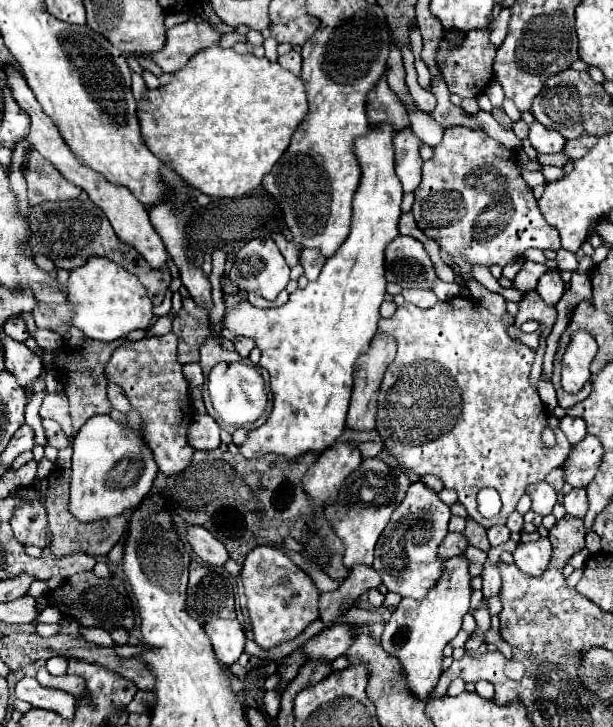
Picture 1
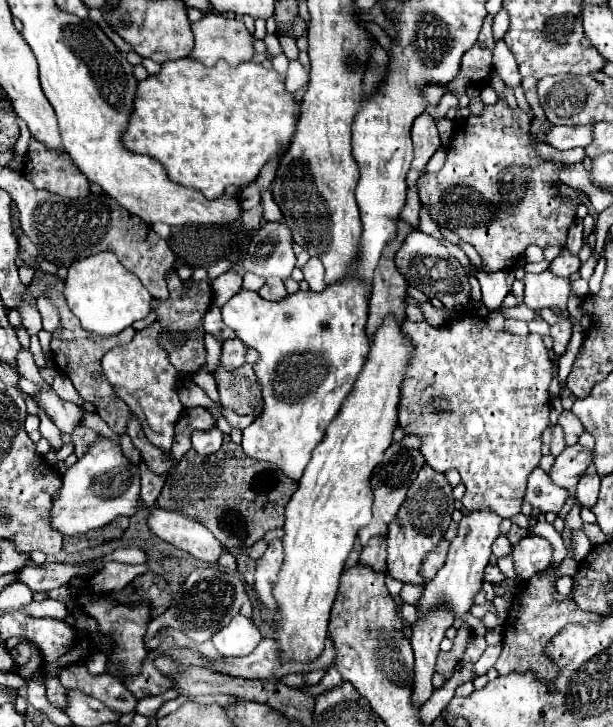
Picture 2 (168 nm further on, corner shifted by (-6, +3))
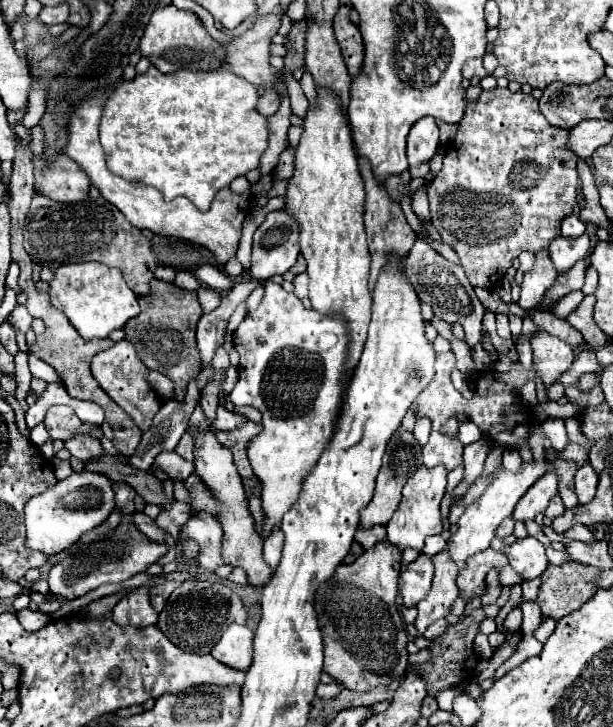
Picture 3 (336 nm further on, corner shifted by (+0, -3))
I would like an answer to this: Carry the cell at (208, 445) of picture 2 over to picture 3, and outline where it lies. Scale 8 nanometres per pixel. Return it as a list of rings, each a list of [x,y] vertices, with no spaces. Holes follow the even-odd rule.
[[[183,434],[183,438],[179,440],[175,452],[185,460],[193,460],[193,438],[189,438],[189,434]]]

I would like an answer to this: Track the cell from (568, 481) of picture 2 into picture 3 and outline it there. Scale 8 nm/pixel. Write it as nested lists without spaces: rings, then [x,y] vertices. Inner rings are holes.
[[[549,470],[545,474],[545,478],[537,480],[527,492],[525,498],[521,498],[521,502],[517,502],[517,510],[513,510],[513,518],[527,522],[533,520],[539,512],[545,510],[545,506],[549,504],[549,500],[557,494],[557,478],[553,474],[553,470]]]

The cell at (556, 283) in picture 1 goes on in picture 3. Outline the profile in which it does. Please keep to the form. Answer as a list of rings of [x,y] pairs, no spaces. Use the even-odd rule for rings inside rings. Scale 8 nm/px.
[[[583,234],[581,238],[565,238],[557,236],[549,244],[551,260],[557,268],[557,272],[567,272],[577,260],[585,258],[589,252],[589,236]]]

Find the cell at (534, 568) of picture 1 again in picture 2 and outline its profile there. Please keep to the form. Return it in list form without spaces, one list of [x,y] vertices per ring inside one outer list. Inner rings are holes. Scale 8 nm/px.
[[[535,534],[525,536],[519,544],[513,546],[517,578],[529,580],[533,574],[547,570],[551,566],[551,556],[553,556],[553,548],[545,538]]]

